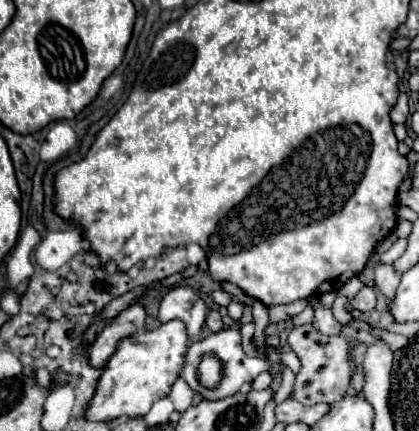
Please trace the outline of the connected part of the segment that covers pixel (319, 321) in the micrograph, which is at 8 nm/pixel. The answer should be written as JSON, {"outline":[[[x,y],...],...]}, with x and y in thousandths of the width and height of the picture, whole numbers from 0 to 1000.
{"outline":[[[780,677],[768,682],[766,698],[771,708],[752,719],[749,745],[745,754],[776,777],[809,777],[816,756],[797,738],[792,715],[802,691],[800,677]]]}

